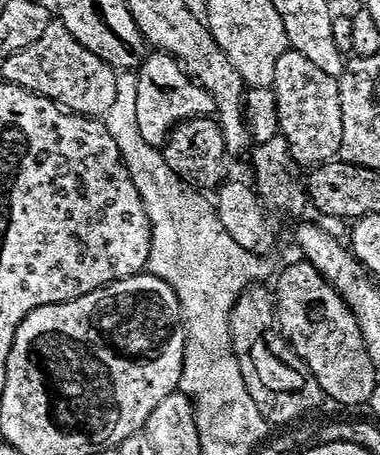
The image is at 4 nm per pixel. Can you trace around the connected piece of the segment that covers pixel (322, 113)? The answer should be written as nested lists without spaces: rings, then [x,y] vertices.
[[[288,48],[275,65],[272,91],[278,109],[280,136],[287,139],[298,166],[316,167],[334,160],[341,152],[343,111],[339,103],[338,78],[326,75],[311,59]]]

